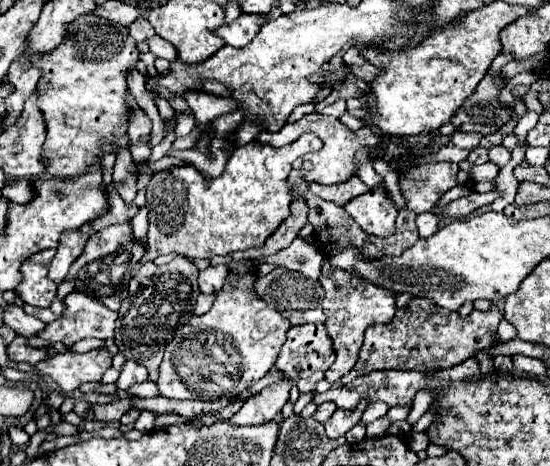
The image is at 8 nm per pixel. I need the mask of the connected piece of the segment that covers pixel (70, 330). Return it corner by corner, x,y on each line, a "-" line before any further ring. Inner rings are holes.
77,290
65,298
65,304
67,310
63,316
37,334
47,344
61,342
71,346
83,338
113,338
117,312

